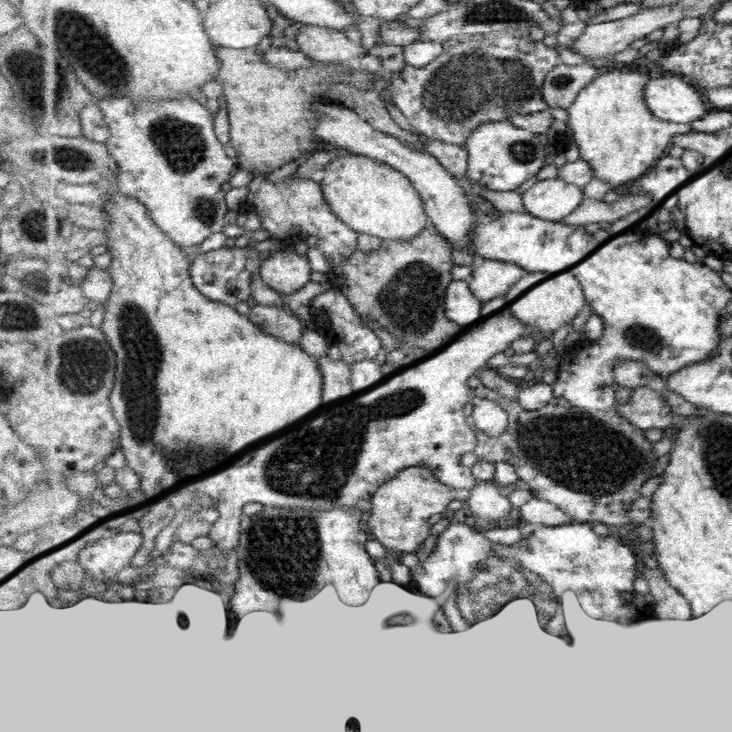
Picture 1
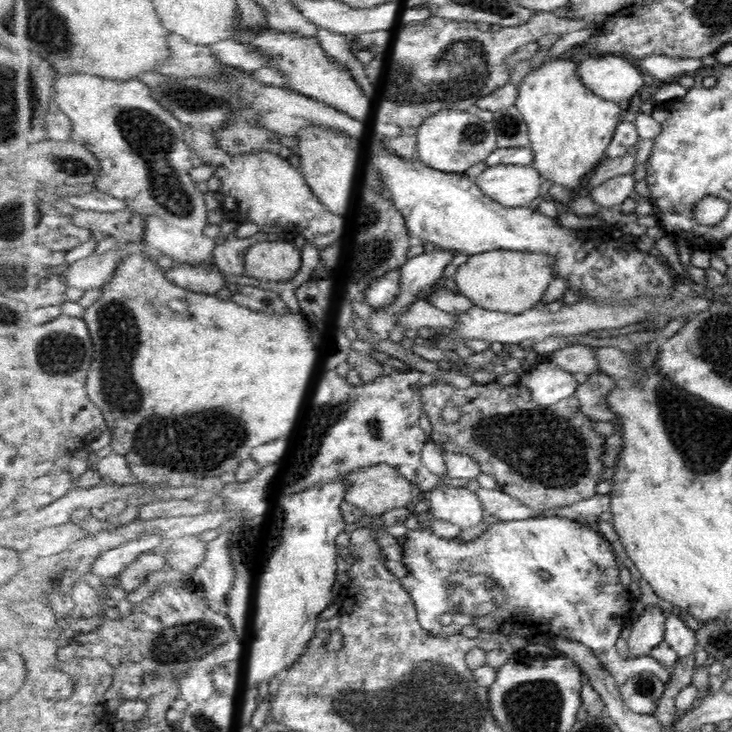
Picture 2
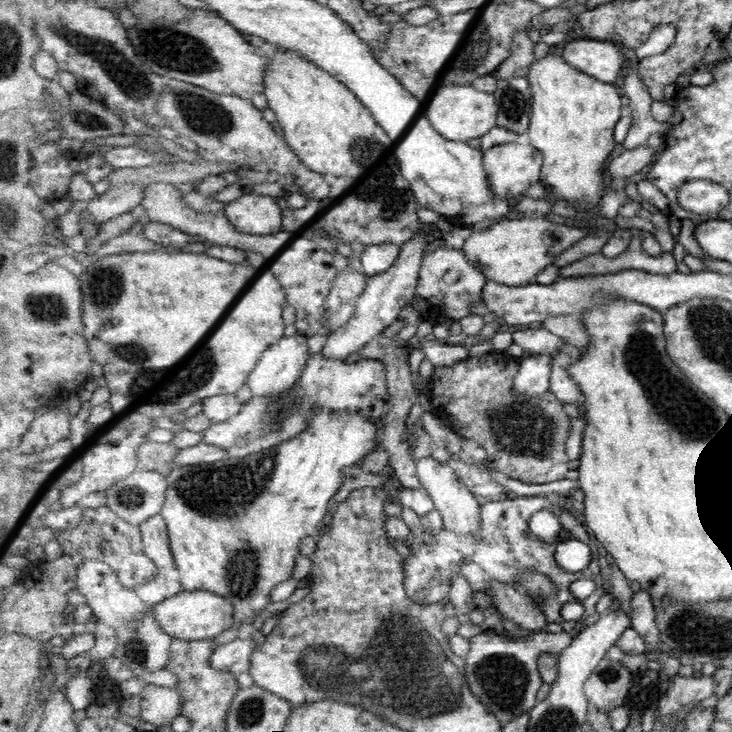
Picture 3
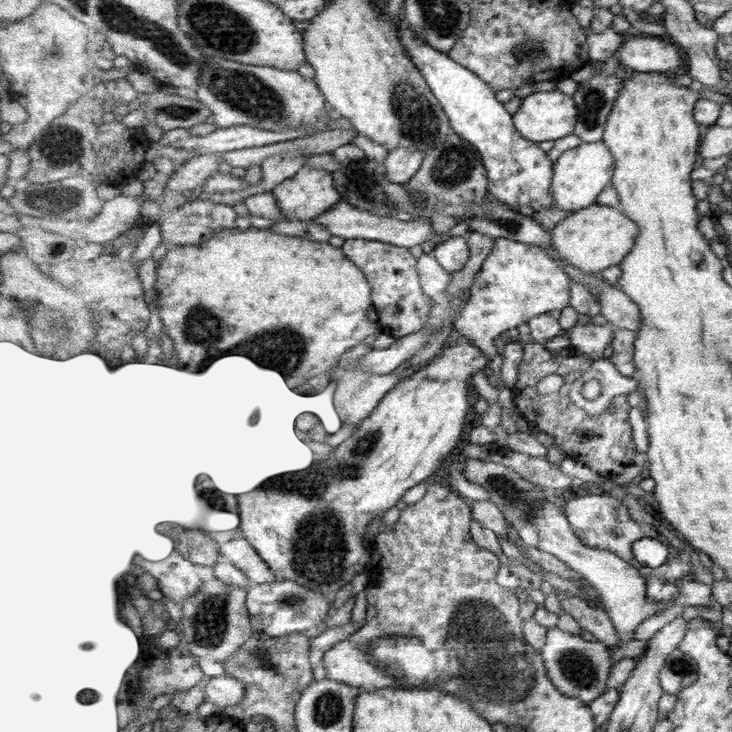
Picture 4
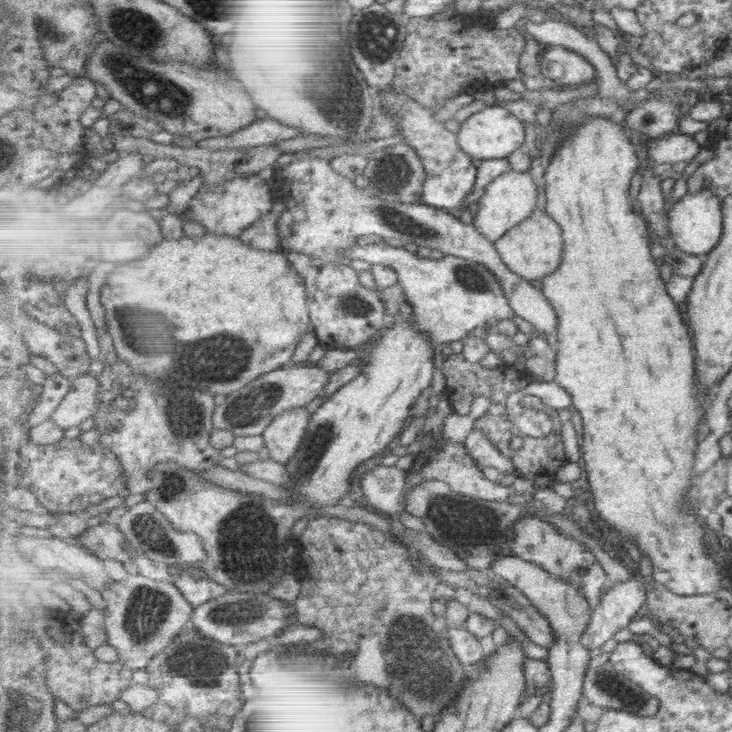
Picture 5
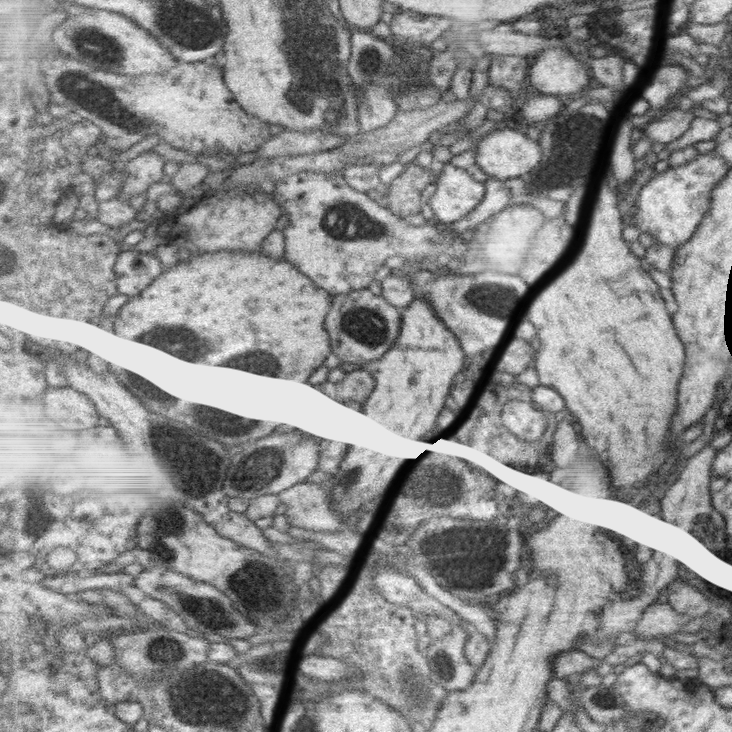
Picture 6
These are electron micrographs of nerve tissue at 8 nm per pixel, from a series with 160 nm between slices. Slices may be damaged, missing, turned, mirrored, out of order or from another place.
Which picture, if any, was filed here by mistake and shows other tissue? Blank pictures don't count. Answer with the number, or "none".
none

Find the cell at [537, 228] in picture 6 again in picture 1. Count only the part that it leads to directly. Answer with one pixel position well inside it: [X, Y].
[553, 199]

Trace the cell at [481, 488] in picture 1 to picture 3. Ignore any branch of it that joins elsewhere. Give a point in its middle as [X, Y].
[454, 500]

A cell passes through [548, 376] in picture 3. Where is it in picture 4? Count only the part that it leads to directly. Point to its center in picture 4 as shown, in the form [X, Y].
[614, 384]

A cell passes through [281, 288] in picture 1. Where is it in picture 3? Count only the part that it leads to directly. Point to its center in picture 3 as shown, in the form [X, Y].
[260, 214]

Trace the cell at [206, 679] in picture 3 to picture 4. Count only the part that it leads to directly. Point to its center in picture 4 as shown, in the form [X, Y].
[276, 670]

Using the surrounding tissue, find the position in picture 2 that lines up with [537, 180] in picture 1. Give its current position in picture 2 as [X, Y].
[489, 160]

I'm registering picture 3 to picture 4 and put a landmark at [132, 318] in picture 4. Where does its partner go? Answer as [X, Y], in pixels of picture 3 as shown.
[72, 334]

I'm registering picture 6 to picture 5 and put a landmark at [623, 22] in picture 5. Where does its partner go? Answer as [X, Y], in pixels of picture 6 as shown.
[636, 32]

